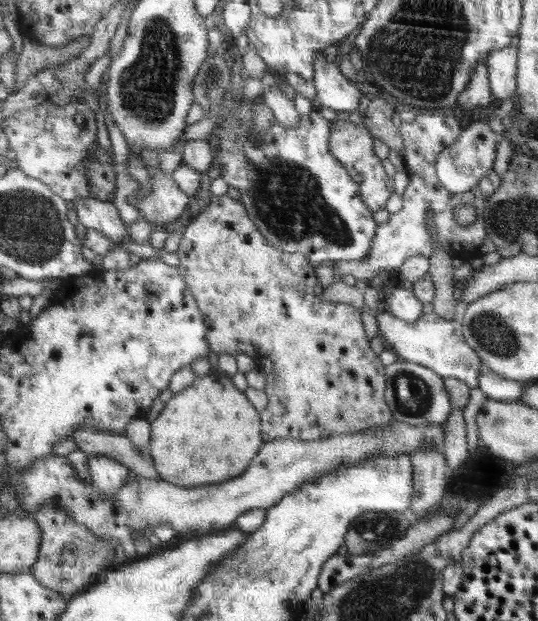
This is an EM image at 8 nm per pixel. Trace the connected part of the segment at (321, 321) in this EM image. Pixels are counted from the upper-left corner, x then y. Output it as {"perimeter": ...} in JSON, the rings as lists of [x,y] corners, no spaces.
{"perimeter":[[[228,194],[212,196],[207,209],[185,228],[175,253],[179,259],[176,267],[196,297],[208,326],[211,352],[234,357],[245,352],[266,376],[263,390],[267,393],[268,403],[261,411],[264,443],[289,439],[313,442],[330,435],[355,434],[393,420],[384,397],[386,366],[369,348],[360,309],[323,300],[321,293],[325,289],[319,284],[310,259],[300,252],[281,252],[270,245],[253,224],[243,204]]]}

